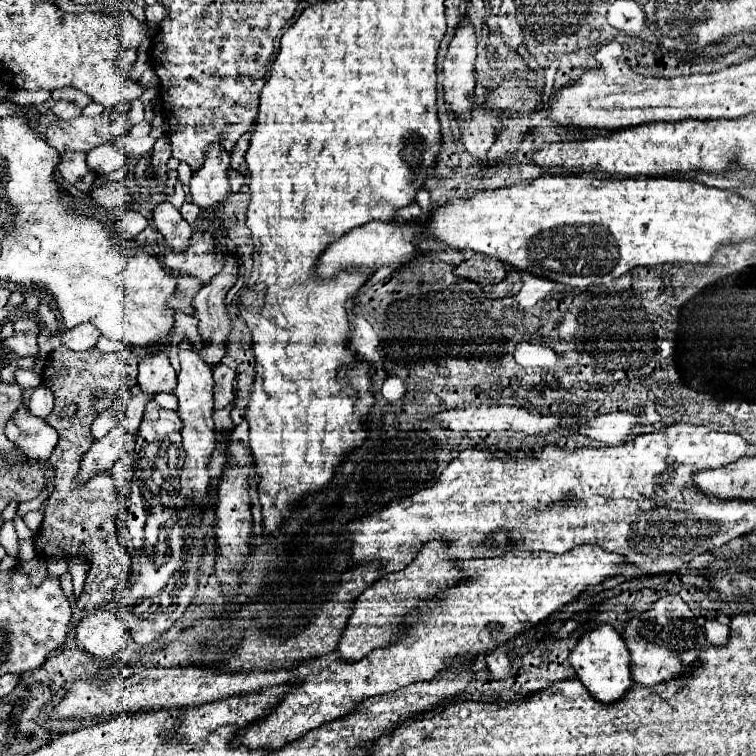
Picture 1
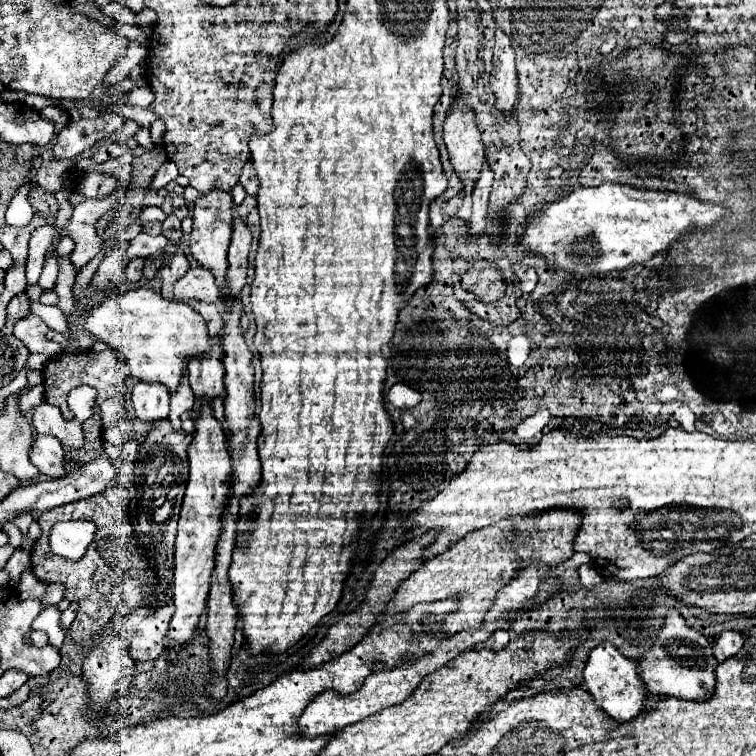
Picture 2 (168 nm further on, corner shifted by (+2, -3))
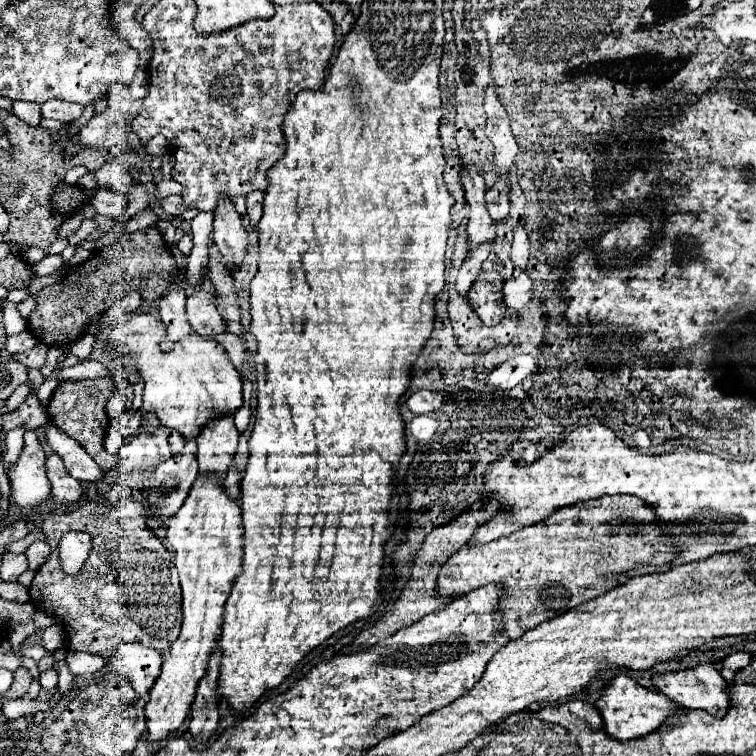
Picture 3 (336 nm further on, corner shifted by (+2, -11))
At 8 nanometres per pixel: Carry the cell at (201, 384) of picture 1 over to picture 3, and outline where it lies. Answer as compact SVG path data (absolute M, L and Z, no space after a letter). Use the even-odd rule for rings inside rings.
M199 475L181 509L169 519L167 541L175 551L175 565L183 589L183 627L161 667L161 675L153 685L153 691L149 693L145 707L149 741L167 739L183 725L195 699L201 675L207 671L209 655L217 647L225 601L231 593L233 581L241 573L243 561L243 523L239 501L231 501L217 479Z

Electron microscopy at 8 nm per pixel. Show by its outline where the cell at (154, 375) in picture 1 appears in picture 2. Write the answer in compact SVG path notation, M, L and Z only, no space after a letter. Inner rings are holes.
M137 381L133 387L131 403L139 419L163 419L169 415L169 389L163 383Z

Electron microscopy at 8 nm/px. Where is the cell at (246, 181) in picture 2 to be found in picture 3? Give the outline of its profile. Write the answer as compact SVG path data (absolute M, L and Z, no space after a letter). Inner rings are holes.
M253 191L247 195L247 217L251 221L251 227L255 227L261 219L261 203L263 203L261 191Z

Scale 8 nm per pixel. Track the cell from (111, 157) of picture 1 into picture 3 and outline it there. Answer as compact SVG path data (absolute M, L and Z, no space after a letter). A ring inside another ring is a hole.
M99 189L91 197L91 205L97 209L99 215L107 215L107 217L119 219L127 209L127 197L121 195L121 193L115 193L115 191Z

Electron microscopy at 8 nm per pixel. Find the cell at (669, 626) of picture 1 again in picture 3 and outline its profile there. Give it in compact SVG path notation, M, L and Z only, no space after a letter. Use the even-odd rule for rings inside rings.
M711 663L699 665L695 669L687 669L687 671L677 671L677 673L665 673L665 675L655 675L653 677L653 685L667 695L671 701L675 701L679 707L683 709L703 709L713 717L723 717L729 707L729 685L727 681L717 673L717 669Z

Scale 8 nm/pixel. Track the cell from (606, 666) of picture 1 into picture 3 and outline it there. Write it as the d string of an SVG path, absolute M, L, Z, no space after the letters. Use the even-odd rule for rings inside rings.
M617 675L611 681L611 685L601 693L595 707L601 713L603 727L605 727L607 735L617 739L617 741L645 737L649 733L653 733L655 729L659 729L667 717L673 717L677 713L677 705L673 701L669 701L663 693L655 693L651 689L645 689L635 679L625 677L625 675Z

